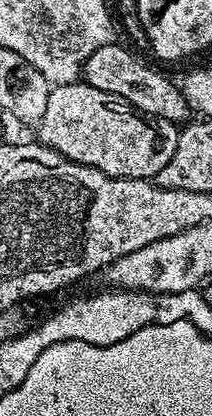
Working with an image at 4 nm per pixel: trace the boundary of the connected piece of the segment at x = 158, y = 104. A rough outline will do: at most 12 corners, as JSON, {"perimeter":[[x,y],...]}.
{"perimeter":[[110,43],[85,61],[84,84],[150,118],[184,122],[180,88]]}

